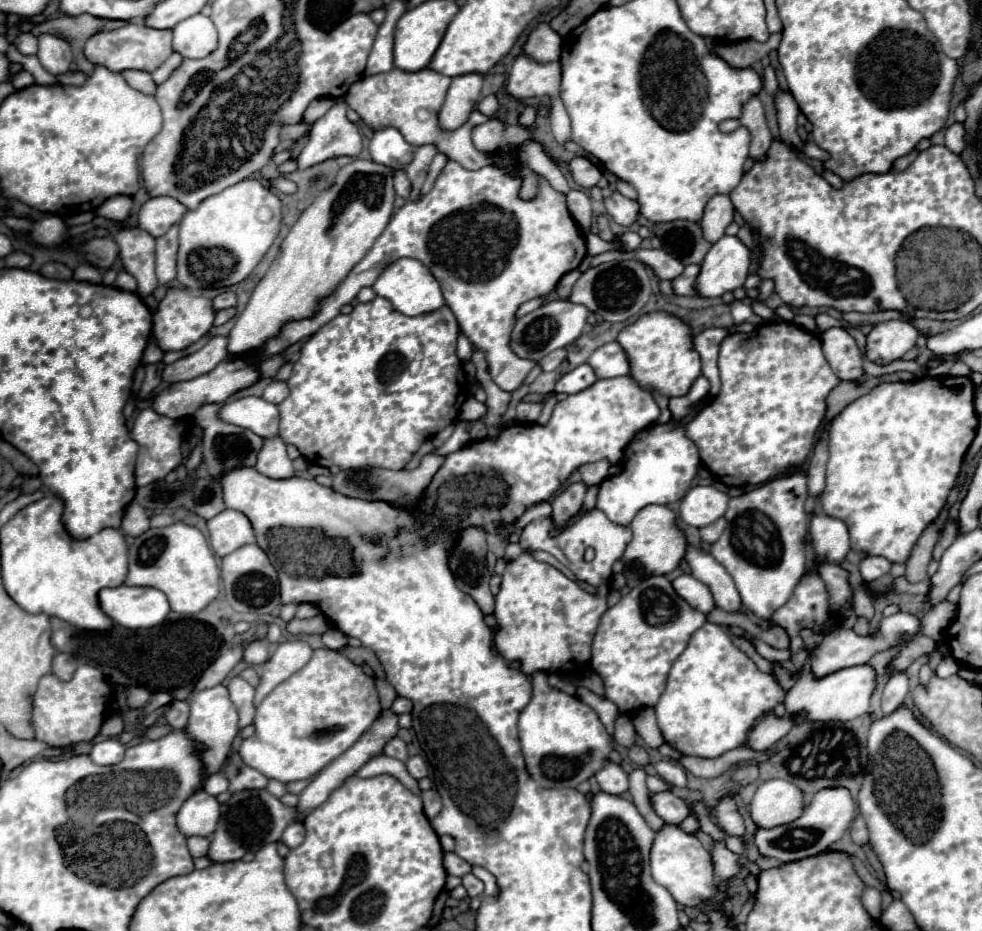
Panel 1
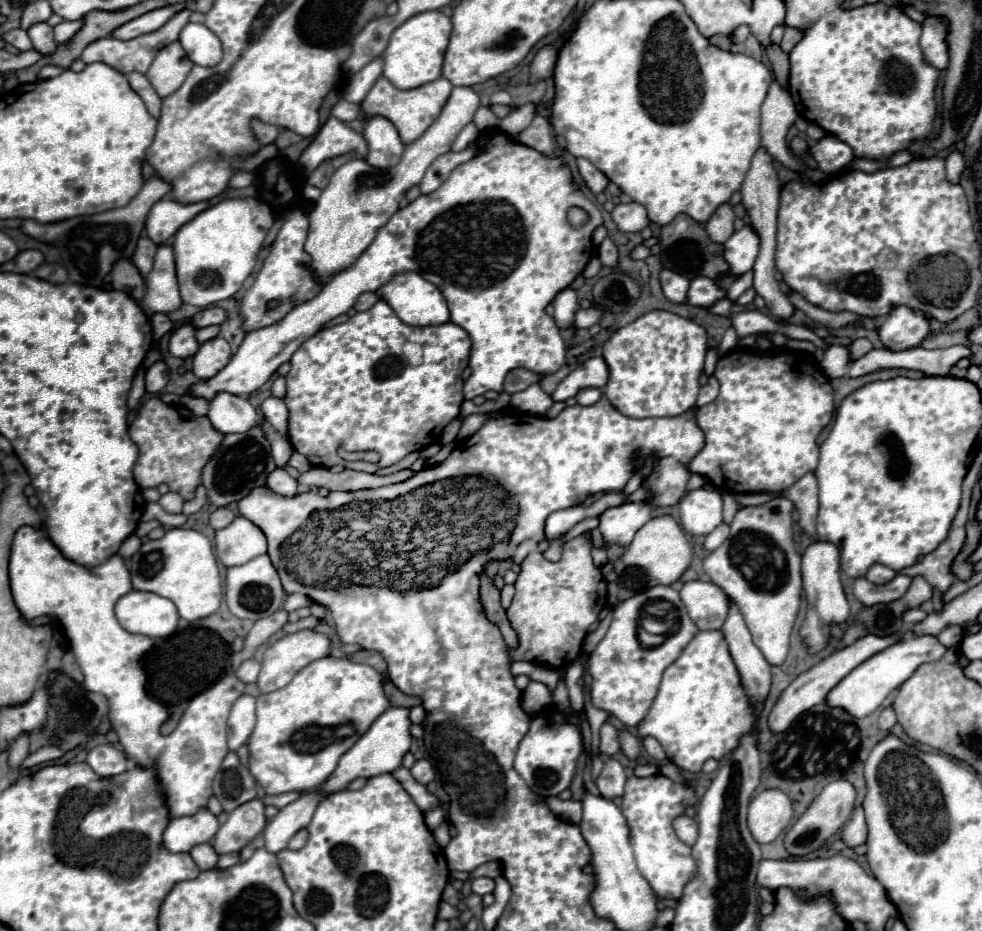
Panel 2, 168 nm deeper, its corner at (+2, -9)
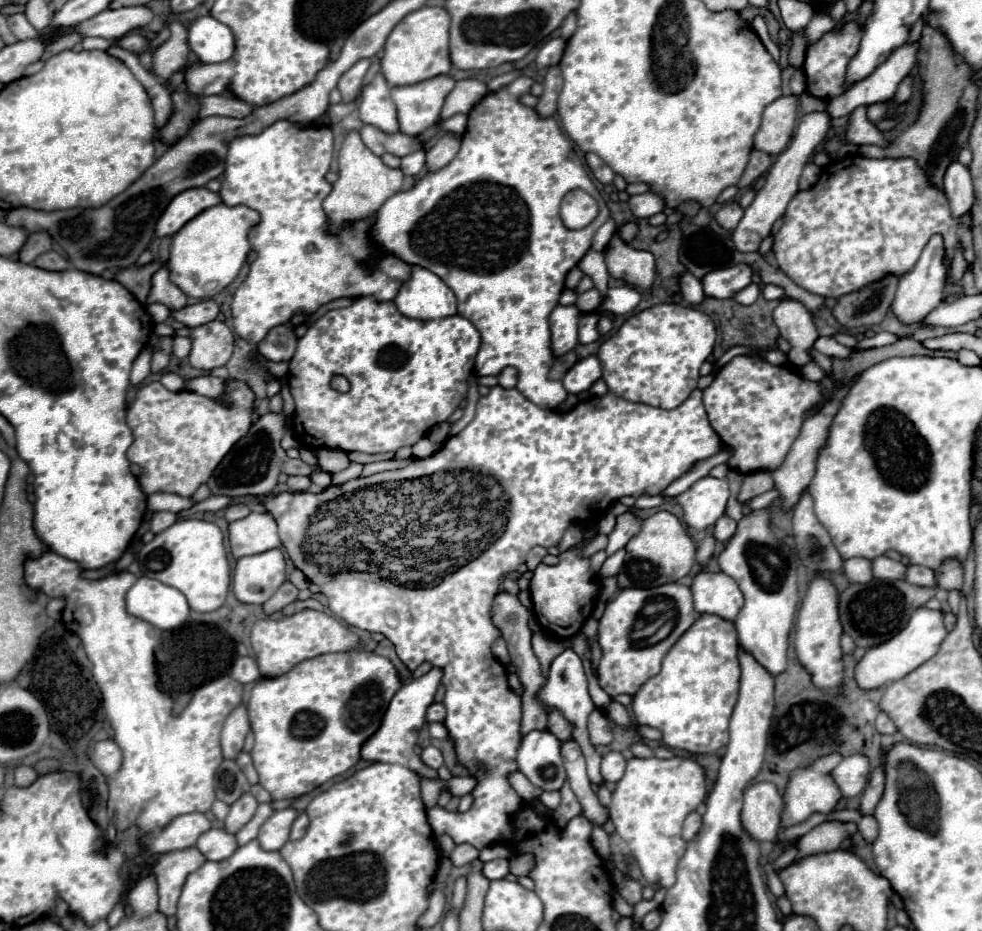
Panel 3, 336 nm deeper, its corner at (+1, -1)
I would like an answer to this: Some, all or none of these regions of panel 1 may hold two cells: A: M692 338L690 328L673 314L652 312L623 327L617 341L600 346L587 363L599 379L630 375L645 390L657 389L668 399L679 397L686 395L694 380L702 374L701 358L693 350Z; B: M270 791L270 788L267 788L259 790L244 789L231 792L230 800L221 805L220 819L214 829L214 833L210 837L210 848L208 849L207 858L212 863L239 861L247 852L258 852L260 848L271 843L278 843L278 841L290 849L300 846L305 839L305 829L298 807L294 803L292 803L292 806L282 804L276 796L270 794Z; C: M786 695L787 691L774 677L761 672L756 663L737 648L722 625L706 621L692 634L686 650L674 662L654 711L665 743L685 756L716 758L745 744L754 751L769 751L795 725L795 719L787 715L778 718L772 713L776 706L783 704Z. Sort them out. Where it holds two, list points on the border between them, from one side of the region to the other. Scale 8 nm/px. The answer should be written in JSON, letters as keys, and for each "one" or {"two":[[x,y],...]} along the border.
{"A":{"two":[[617,340],[629,358],[629,374]]},"B":{"two":[[301,820],[294,821],[288,825],[283,830],[279,840]]},"C":{"two":[[771,713],[769,712],[761,718],[749,730],[746,736],[746,743]]}}

